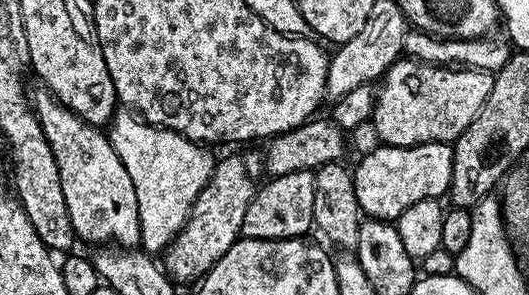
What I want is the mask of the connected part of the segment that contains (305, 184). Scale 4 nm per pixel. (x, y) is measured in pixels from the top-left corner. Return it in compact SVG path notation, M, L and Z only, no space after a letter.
M293 171L289 175L271 177L258 186L254 199L249 203L243 220L242 236L262 241L284 241L287 237L302 238L312 232L313 191L315 175L312 171Z

